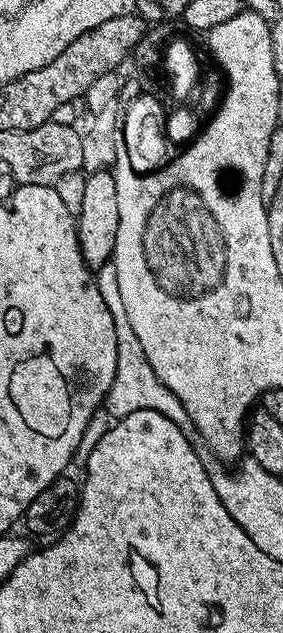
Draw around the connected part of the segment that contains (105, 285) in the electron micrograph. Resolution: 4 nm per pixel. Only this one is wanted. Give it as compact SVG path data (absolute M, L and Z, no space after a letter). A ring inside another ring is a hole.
M111 261L95 272L98 293L102 293L102 301L106 301L106 309L110 309L110 317L114 317L114 337L118 337L118 365L114 365L114 381L108 390L102 404L103 410L112 416L113 420L130 417L130 413L138 413L142 409L150 409L162 413L162 417L170 417L186 438L197 438L196 426L190 421L186 409L182 409L182 401L158 381L154 369L150 369L150 361L146 361L146 353L142 350L142 341L130 329L130 317L126 317L126 309L122 306L122 293L118 293L118 273Z

